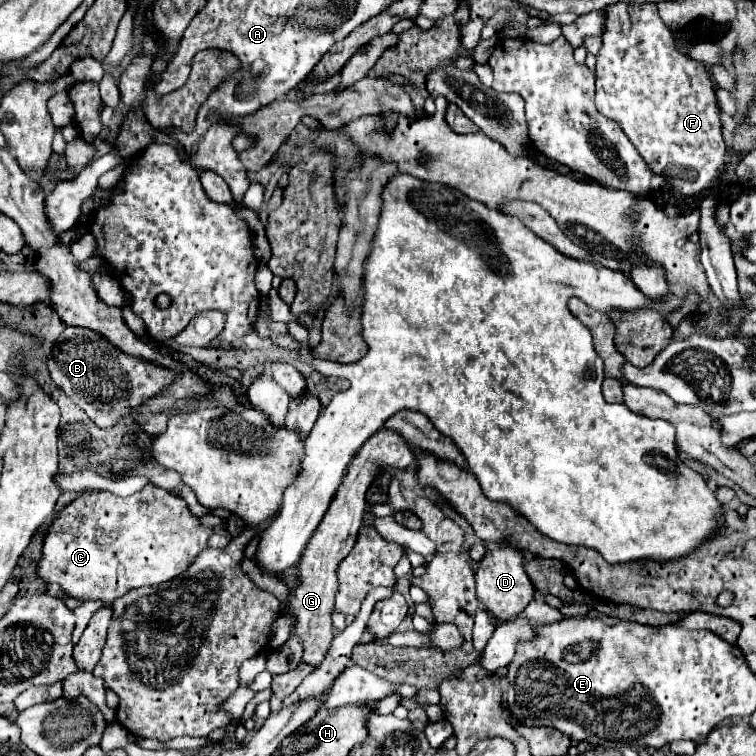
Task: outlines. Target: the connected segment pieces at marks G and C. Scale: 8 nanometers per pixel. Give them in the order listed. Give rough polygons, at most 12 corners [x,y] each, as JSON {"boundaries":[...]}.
{"boundaries":[[[376,431],[352,459],[290,589],[241,568],[296,621],[302,661],[332,643],[336,569],[362,527],[380,467],[416,461],[406,439]],[[82,491],[38,577],[112,603],[206,549],[184,499]]]}

